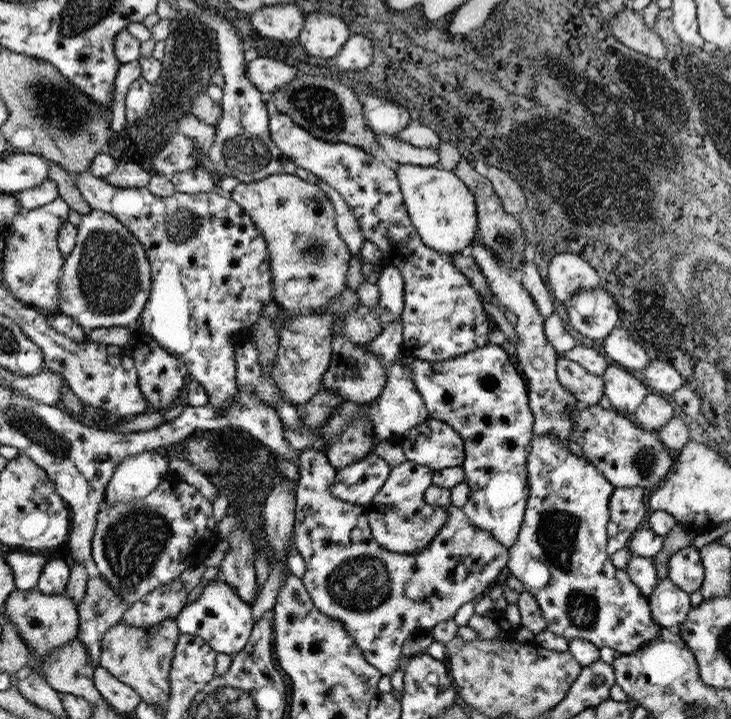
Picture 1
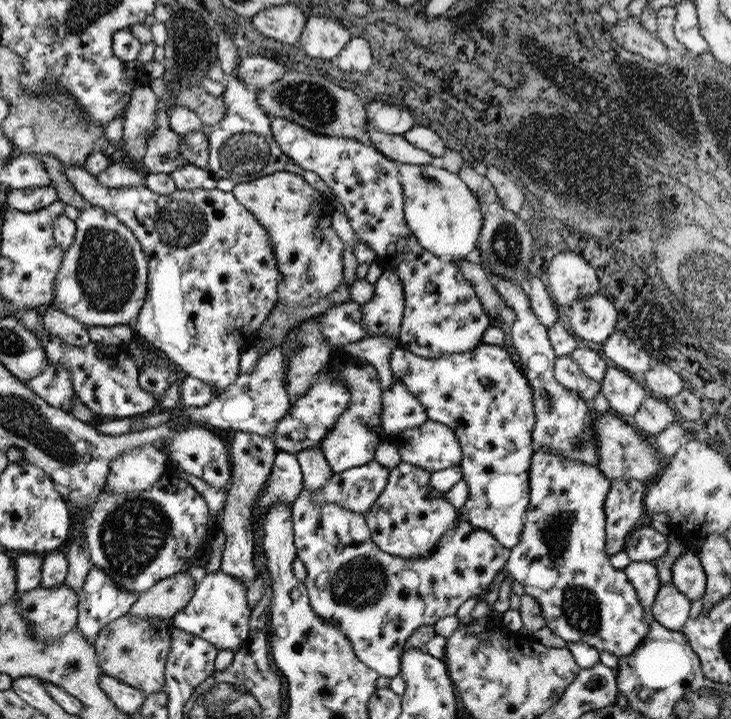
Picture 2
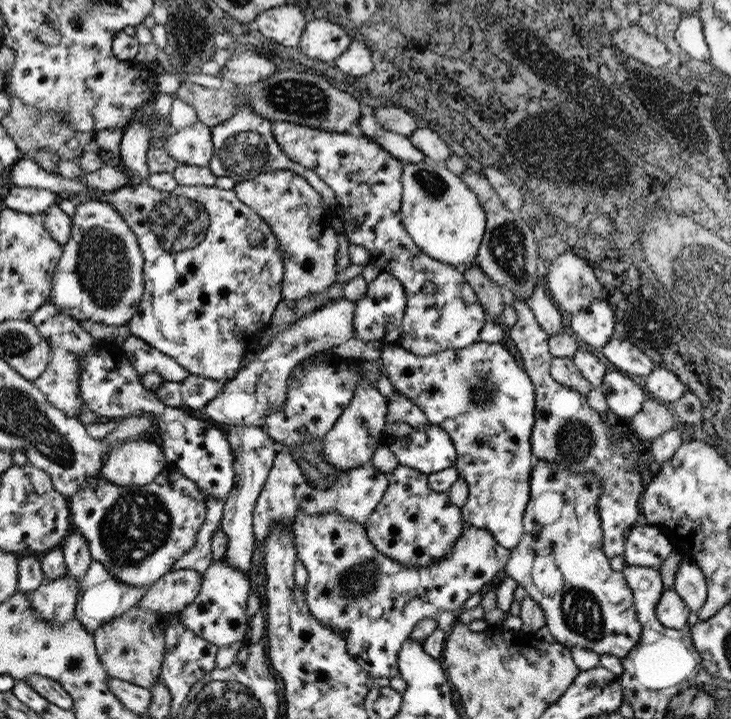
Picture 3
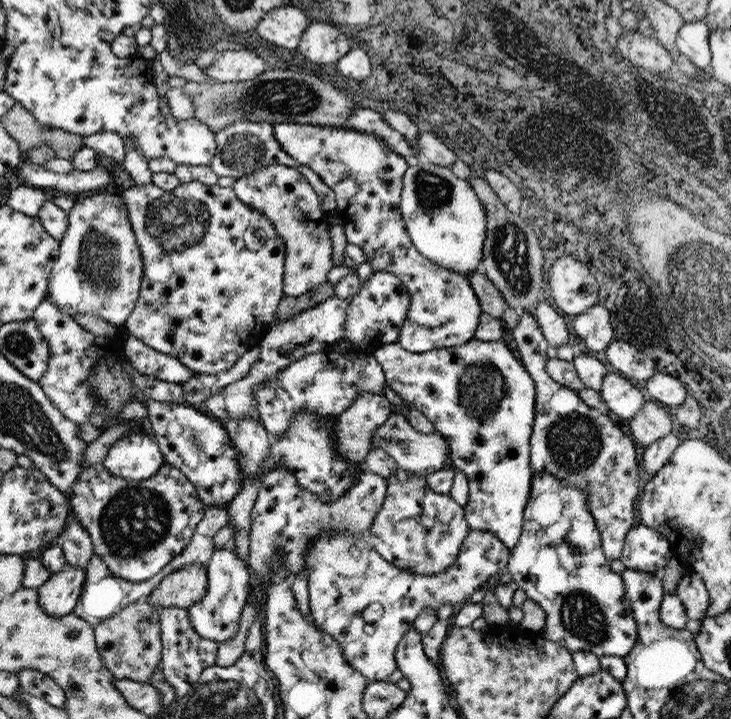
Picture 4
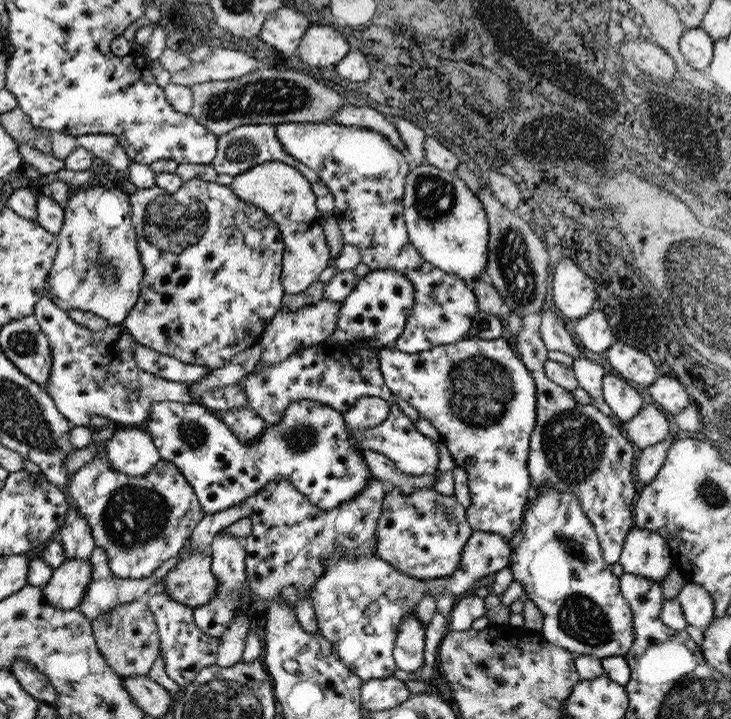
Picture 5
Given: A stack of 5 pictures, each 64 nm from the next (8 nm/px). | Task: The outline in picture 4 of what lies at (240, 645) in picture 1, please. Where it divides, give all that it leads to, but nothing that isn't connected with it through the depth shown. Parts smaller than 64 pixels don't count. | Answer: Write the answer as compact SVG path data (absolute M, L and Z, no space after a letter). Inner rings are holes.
M227 542L223 548L215 548L205 568L207 568L207 578L209 578L207 596L203 596L199 604L193 604L191 608L187 608L187 616L189 616L191 628L197 632L199 638L221 644L221 642L231 640L237 634L237 622L239 622L241 610L251 600L249 584L247 584L251 572L247 564L243 564L243 560L235 554L233 542Z

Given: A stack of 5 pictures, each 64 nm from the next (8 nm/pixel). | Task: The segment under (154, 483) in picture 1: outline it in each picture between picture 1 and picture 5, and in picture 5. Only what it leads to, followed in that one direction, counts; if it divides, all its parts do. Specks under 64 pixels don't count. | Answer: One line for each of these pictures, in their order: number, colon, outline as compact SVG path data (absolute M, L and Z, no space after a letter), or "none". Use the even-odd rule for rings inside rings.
2: M151 444L123 452L111 462L105 488L115 494L141 492L155 486L163 474L169 474L169 456L163 448Z
3: M131 438L111 450L101 468L101 476L119 486L145 486L151 484L165 468L167 460L157 444Z
4: M143 430L129 432L117 440L99 466L111 476L141 482L153 478L163 464L165 460L161 448L155 444L149 432Z
5: M143 426L117 428L105 450L111 468L127 476L145 476L161 462L161 454Z

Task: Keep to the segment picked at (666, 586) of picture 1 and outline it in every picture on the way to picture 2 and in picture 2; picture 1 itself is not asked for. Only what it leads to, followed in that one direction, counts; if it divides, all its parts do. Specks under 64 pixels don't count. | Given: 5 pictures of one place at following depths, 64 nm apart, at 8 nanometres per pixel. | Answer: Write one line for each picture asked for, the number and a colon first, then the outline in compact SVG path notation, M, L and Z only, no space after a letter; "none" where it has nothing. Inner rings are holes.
2: M663 584L659 588L657 598L653 600L653 608L651 608L651 618L671 630L671 632L681 632L687 624L691 616L691 602L687 600L687 596L683 596L683 592L679 592L675 588L675 584Z

